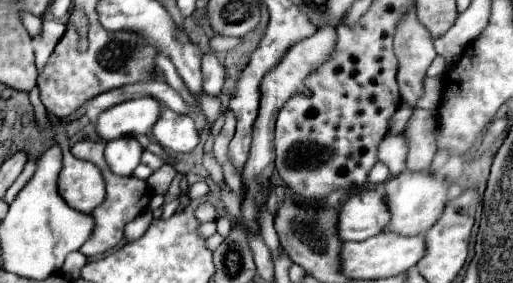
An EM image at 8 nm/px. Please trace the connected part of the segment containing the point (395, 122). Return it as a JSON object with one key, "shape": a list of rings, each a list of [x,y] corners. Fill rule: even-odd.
{"shape":[[[402,103],[395,111],[388,124],[387,136],[399,134],[404,130],[406,123],[412,115],[413,109]]]}

